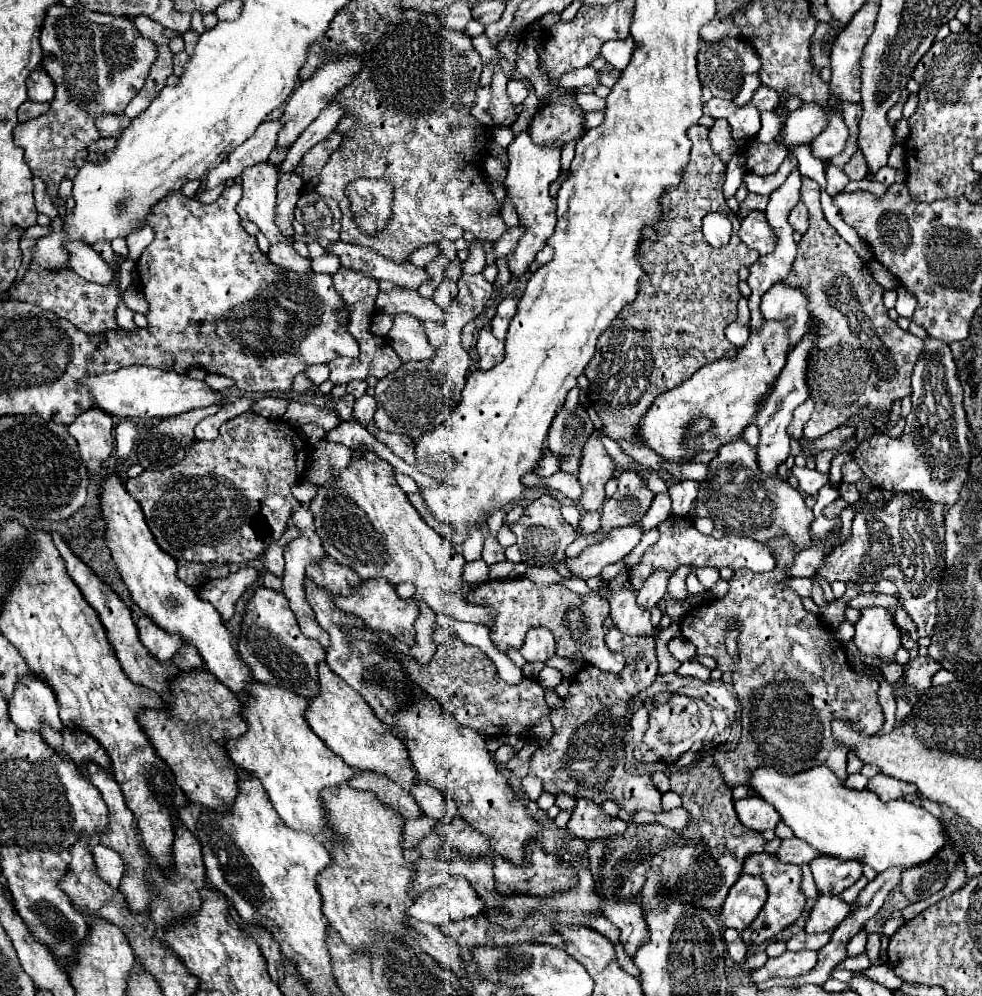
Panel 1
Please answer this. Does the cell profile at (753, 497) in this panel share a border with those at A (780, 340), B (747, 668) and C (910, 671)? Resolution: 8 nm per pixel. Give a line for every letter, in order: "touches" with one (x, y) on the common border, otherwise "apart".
A: touches (729, 442)
B: touches (788, 538)
C: apart

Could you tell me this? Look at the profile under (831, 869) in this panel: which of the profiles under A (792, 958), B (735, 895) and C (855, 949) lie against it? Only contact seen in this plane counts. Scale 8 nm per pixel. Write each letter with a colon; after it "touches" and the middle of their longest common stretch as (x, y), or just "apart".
A: apart
B: apart
C: apart

